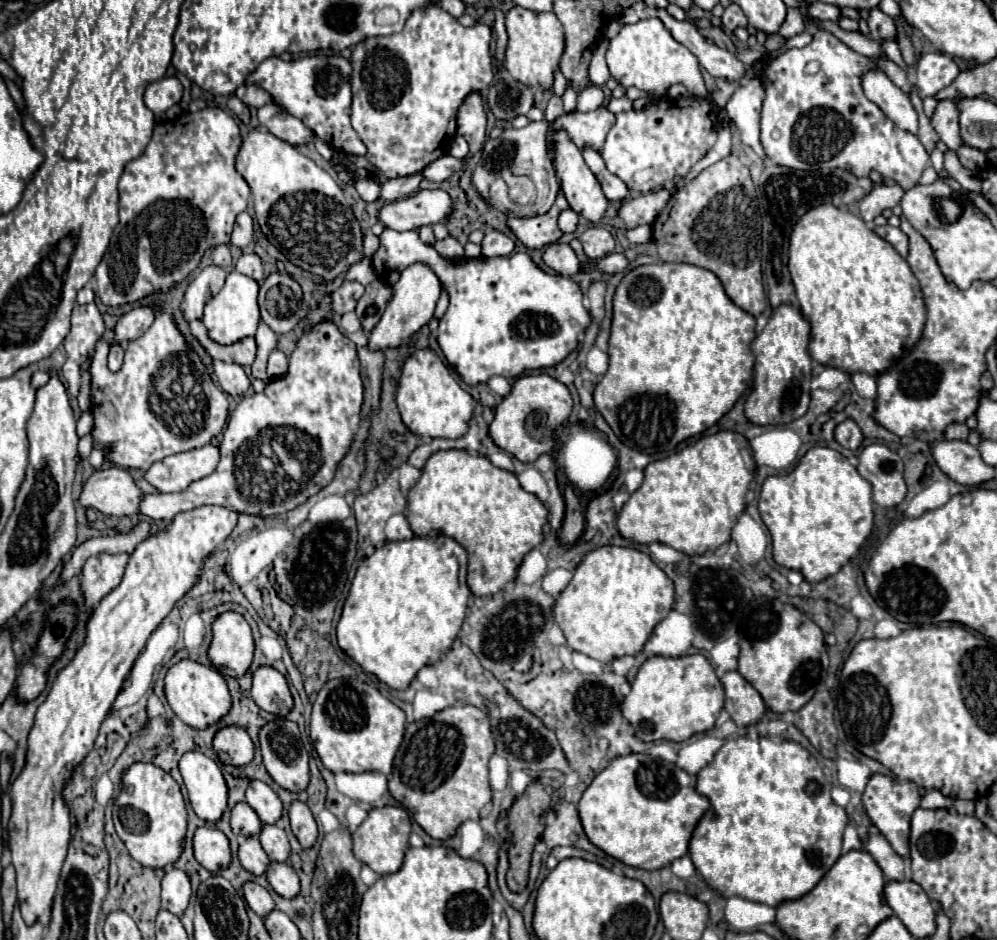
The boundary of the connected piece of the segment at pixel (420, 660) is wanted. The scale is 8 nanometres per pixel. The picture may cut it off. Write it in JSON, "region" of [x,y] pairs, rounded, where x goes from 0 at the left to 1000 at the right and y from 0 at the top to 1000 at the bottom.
{"region":[[[439,569],[437,573],[431,573],[431,571],[413,571],[413,573],[405,573],[405,576],[387,576],[371,593],[367,593],[363,597],[363,601],[359,603],[359,607],[357,607],[357,612],[353,616],[349,635],[347,635],[345,646],[343,646],[343,656],[341,656],[339,667],[337,667],[341,690],[349,699],[353,699],[367,716],[375,716],[389,731],[393,731],[393,733],[407,733],[411,729],[411,724],[415,722],[415,718],[419,716],[421,710],[439,703],[441,695],[447,693],[447,690],[451,690],[453,682],[457,680],[457,676],[459,676],[459,671],[463,667],[463,661],[467,656],[467,641],[469,641],[469,635],[471,635],[471,627],[469,627],[469,620],[467,620],[467,601],[469,599],[467,599],[467,586],[465,586],[465,582],[461,578],[457,578],[455,573],[445,571],[445,569]]]}

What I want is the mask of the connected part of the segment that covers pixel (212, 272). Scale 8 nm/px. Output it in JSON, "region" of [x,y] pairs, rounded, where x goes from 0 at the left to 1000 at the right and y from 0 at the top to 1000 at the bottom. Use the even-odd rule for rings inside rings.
{"region":[[[211,282],[201,288],[201,293],[189,303],[181,324],[185,339],[189,344],[195,344],[201,339],[205,322],[209,320],[209,316],[215,316],[225,305],[226,298],[227,288],[219,282]]]}

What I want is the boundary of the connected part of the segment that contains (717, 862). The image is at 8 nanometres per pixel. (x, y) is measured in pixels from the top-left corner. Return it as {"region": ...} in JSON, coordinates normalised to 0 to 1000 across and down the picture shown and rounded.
{"region":[[[732,784],[726,788],[726,793],[720,797],[720,801],[716,803],[714,812],[710,812],[702,822],[700,822],[700,833],[698,833],[698,841],[706,848],[710,848],[712,852],[712,861],[708,863],[708,867],[700,873],[694,893],[692,893],[692,914],[698,920],[698,927],[708,935],[708,939],[722,948],[726,954],[746,954],[758,961],[766,961],[772,965],[780,965],[786,959],[792,956],[802,956],[804,952],[808,952],[822,935],[824,931],[839,918],[839,914],[843,912],[843,901],[845,901],[845,888],[847,888],[847,880],[851,876],[849,863],[845,859],[841,859],[835,848],[832,848],[832,833],[828,829],[828,824],[824,822],[824,816],[820,814],[820,810],[798,788],[776,788],[772,784],[762,784],[762,786],[752,786],[752,784]]]}

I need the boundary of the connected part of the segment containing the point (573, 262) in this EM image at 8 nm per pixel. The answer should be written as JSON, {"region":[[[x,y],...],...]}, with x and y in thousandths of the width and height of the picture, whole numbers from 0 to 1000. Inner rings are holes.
{"region":[[[552,259],[546,265],[544,278],[562,293],[576,293],[582,288],[578,269],[572,265],[572,261],[566,261],[566,259]]]}

